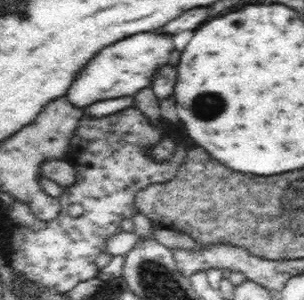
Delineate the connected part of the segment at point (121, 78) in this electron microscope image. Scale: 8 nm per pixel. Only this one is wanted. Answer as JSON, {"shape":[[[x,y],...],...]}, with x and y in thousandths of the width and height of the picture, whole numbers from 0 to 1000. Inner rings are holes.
{"shape":[[[457,110],[385,137],[319,177],[319,190],[306,190],[266,243],[253,243],[214,323],[247,360],[273,367],[319,337],[444,320],[464,297],[497,287],[510,243],[556,203],[569,163],[569,123],[543,110]]]}

